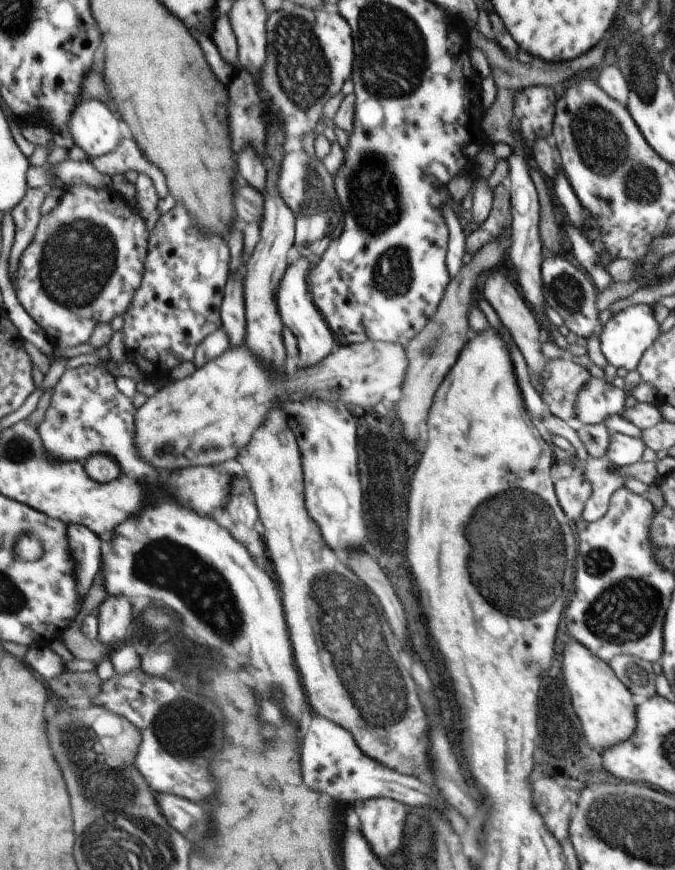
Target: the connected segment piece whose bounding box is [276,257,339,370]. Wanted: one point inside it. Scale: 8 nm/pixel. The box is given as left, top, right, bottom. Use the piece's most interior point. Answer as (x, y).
(315, 340)

